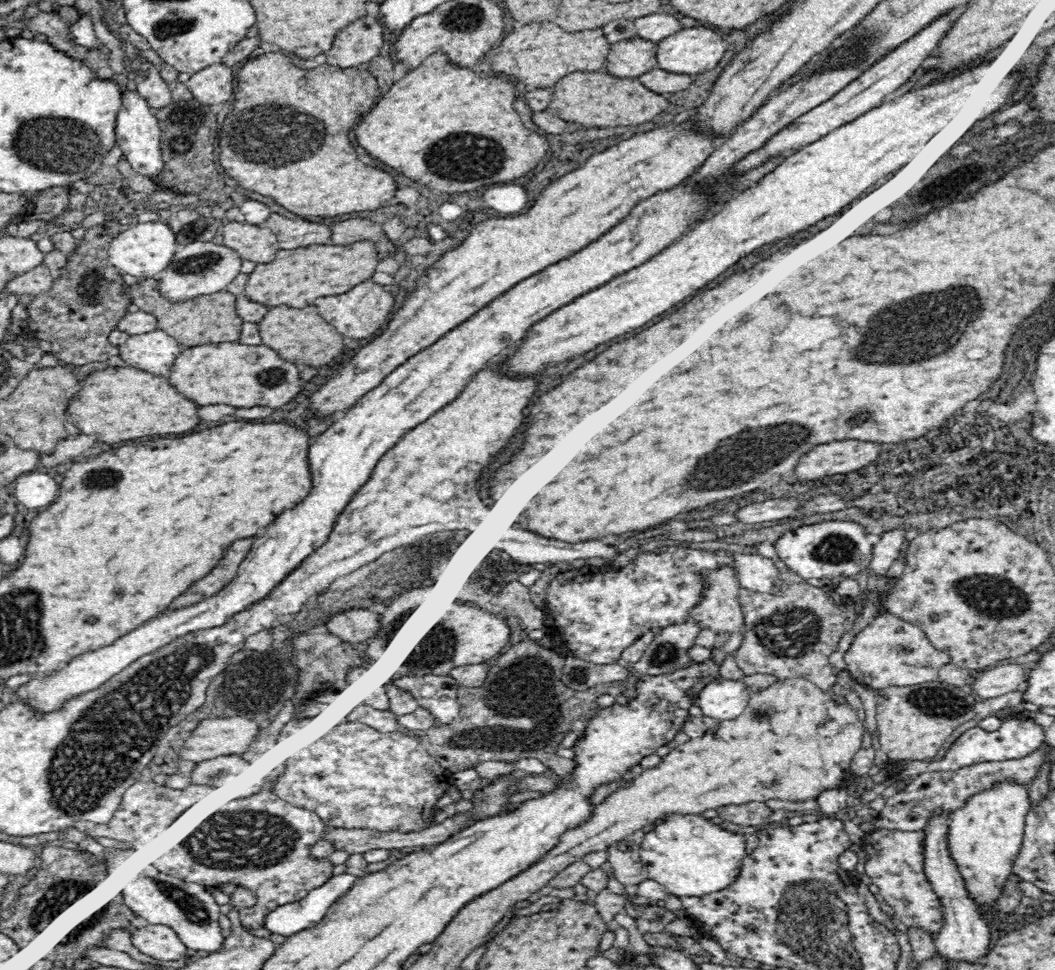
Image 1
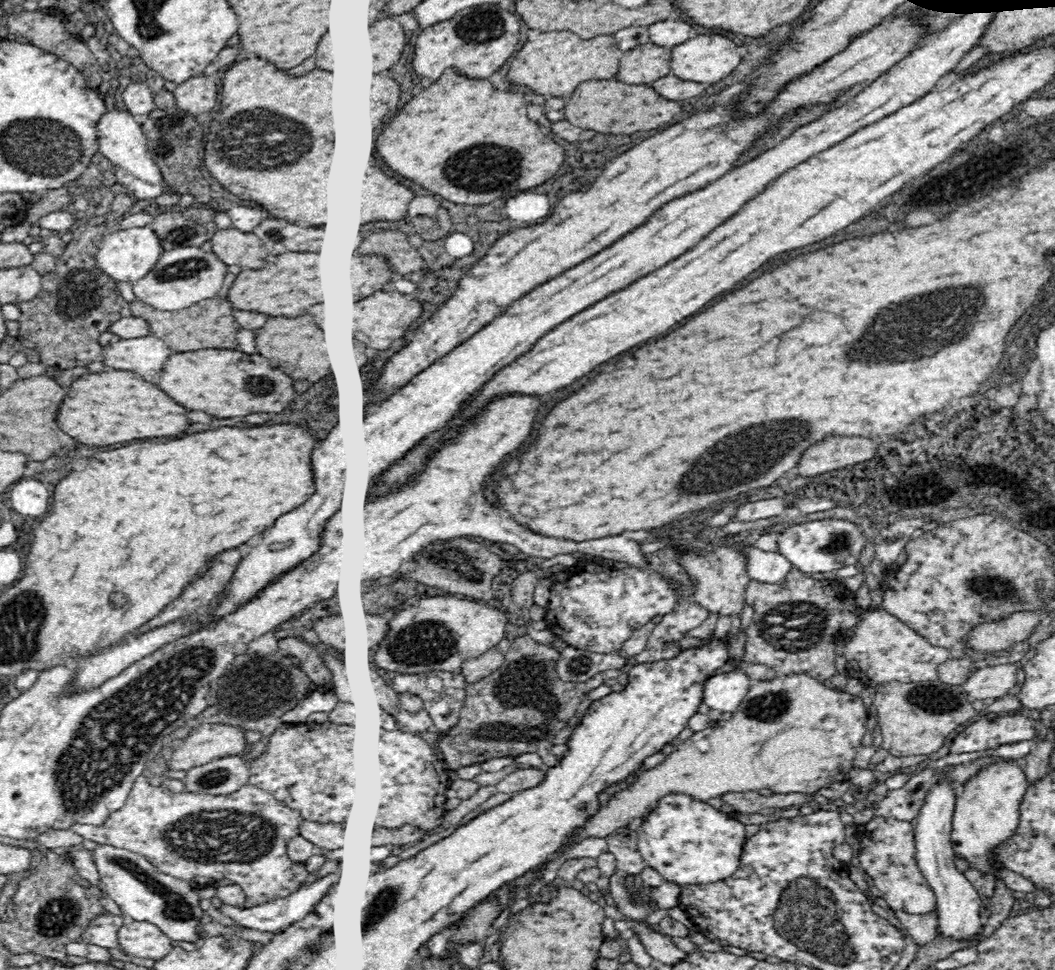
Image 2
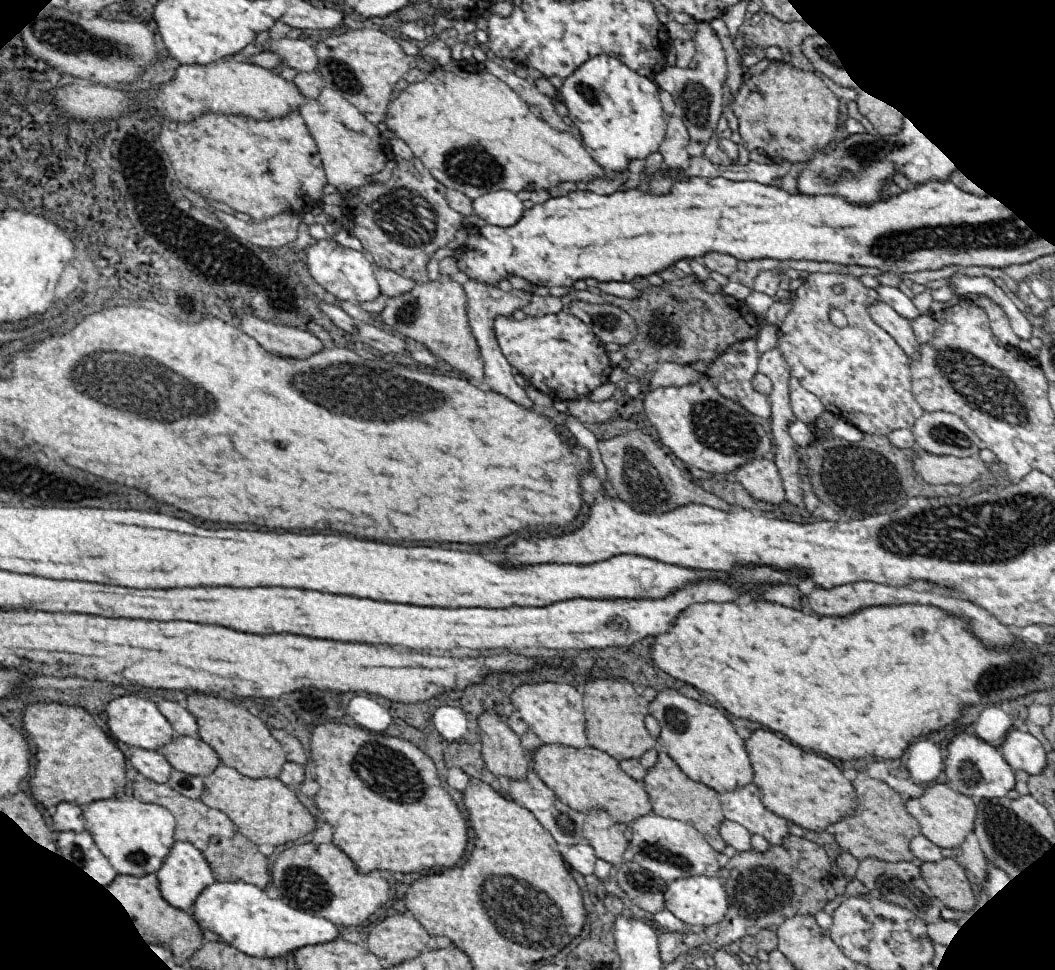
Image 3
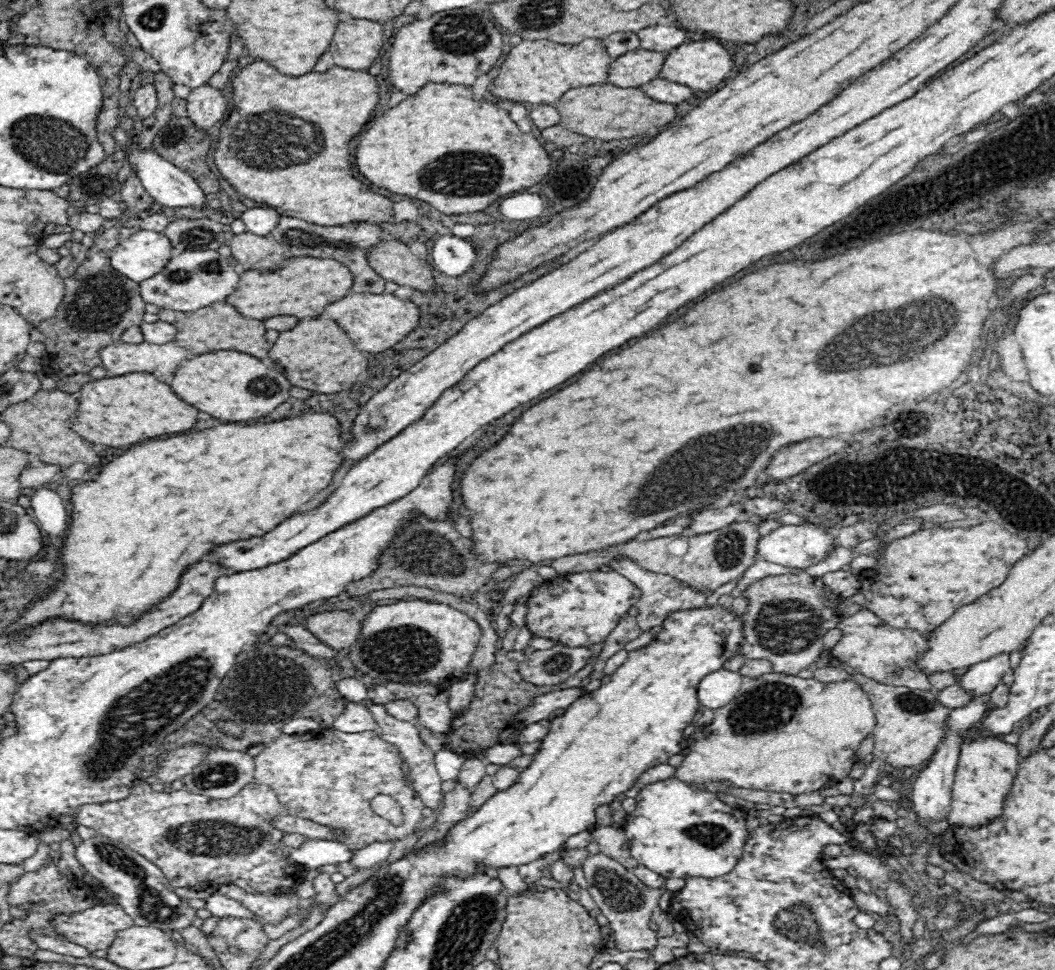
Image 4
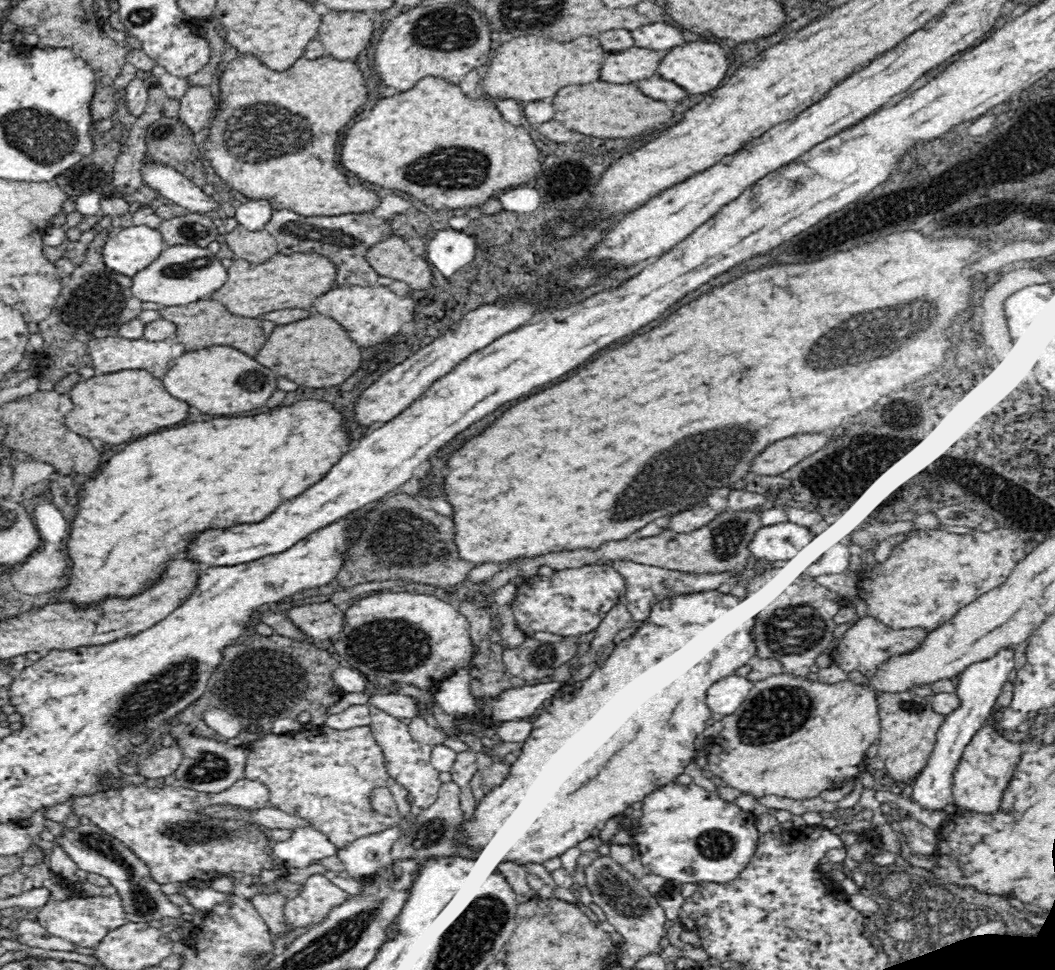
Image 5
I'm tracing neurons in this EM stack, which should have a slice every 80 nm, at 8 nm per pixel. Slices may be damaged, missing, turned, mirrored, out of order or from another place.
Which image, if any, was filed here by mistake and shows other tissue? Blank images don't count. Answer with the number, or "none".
none

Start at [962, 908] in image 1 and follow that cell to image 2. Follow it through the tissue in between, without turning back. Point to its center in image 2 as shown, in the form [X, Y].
[959, 907]

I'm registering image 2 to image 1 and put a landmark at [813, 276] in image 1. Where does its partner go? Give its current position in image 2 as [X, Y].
[823, 271]

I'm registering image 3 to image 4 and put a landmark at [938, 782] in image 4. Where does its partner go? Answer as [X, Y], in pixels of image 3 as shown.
[377, 1]

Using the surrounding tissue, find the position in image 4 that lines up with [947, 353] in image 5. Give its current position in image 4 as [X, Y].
[956, 361]

